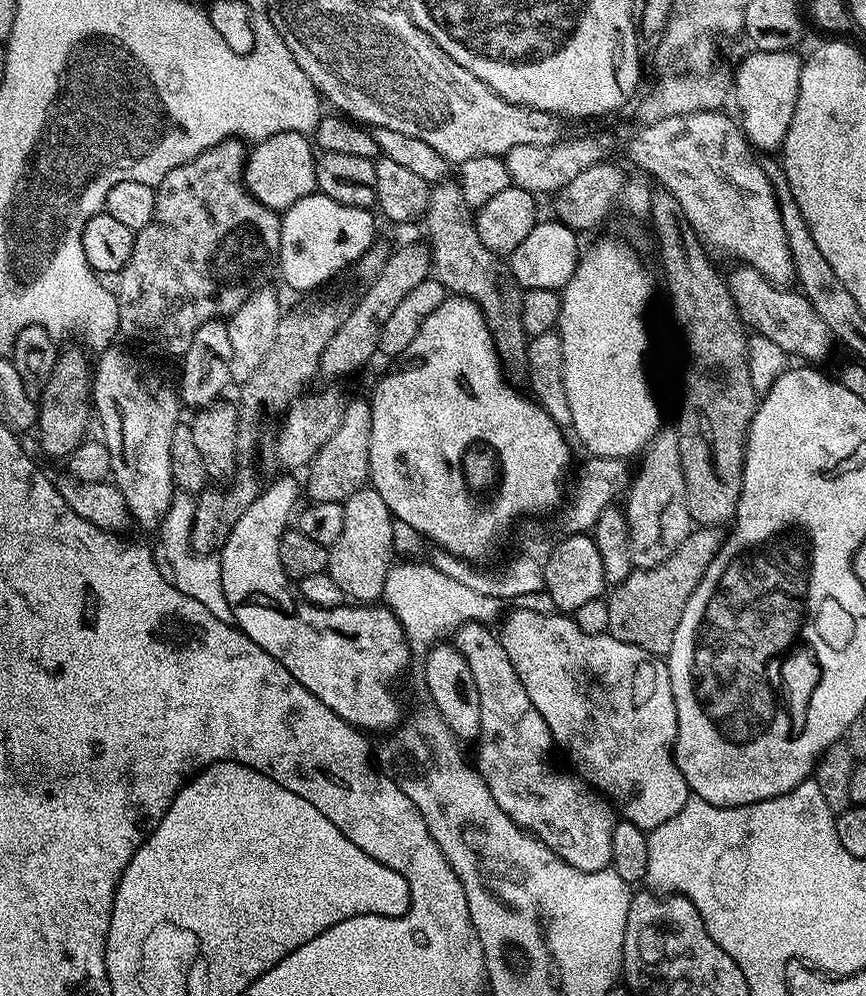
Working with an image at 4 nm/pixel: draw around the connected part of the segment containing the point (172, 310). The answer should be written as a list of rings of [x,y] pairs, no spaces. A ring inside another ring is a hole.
[[[243,139],[223,140],[214,146],[210,146],[190,162],[186,162],[182,166],[174,166],[174,170],[170,170],[170,174],[166,174],[166,178],[162,178],[162,182],[155,185],[154,218],[145,228],[141,228],[136,232],[136,241],[134,242],[134,250],[130,254],[130,262],[126,262],[126,266],[118,274],[120,285],[115,285],[114,288],[116,301],[120,303],[118,332],[121,337],[129,336],[130,339],[137,340],[140,344],[149,344],[150,347],[157,348],[158,351],[165,352],[168,356],[183,357],[184,351],[190,346],[190,342],[194,342],[194,334],[198,334],[198,330],[202,330],[202,326],[206,326],[206,322],[232,316],[242,306],[242,302],[246,302],[252,297],[252,293],[267,281],[264,279],[271,272],[273,275],[278,264],[277,257],[280,254],[281,217],[274,210],[262,206],[262,202],[258,202],[248,193],[248,188],[244,184],[245,161],[246,144]]]

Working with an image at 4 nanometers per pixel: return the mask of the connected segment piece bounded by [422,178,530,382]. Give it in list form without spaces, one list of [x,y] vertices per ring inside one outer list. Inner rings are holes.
[[[455,179],[441,180],[432,188],[428,209],[422,217],[428,227],[427,239],[432,254],[431,275],[452,294],[473,300],[482,310],[484,321],[496,343],[496,354],[500,358],[507,379],[512,382],[528,378],[528,331],[522,326],[522,298],[524,292],[515,280],[509,265],[478,238],[478,230],[464,202],[464,191]]]

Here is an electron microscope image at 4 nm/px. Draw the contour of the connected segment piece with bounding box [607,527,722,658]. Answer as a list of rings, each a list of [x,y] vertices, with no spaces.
[[[697,527],[662,562],[653,568],[638,568],[626,578],[626,582],[615,585],[607,597],[610,610],[610,626],[607,635],[618,638],[630,646],[638,646],[650,654],[661,658],[667,657],[670,646],[674,646],[674,630],[682,622],[682,610],[690,602],[690,594],[704,580],[706,570],[722,547],[722,535],[719,527]]]

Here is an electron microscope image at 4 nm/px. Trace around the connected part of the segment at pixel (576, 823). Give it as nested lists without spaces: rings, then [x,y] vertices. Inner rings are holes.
[[[472,623],[461,624],[454,636],[456,647],[474,670],[478,698],[482,698],[480,753],[476,760],[474,756],[474,764],[486,786],[490,786],[494,802],[521,830],[537,836],[570,866],[583,872],[605,871],[612,863],[613,805],[579,775],[552,765],[550,730],[542,714],[534,710],[534,702],[530,702],[530,694],[526,694],[526,686],[522,686],[522,678],[514,670],[499,635],[487,624]]]

